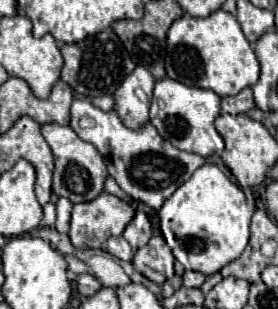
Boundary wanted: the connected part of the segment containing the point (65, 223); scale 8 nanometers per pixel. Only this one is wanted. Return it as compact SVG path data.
M59 198L59 202L57 202L57 224L55 224L55 228L61 234L65 234L69 230L71 208L73 208L73 204L67 198Z

